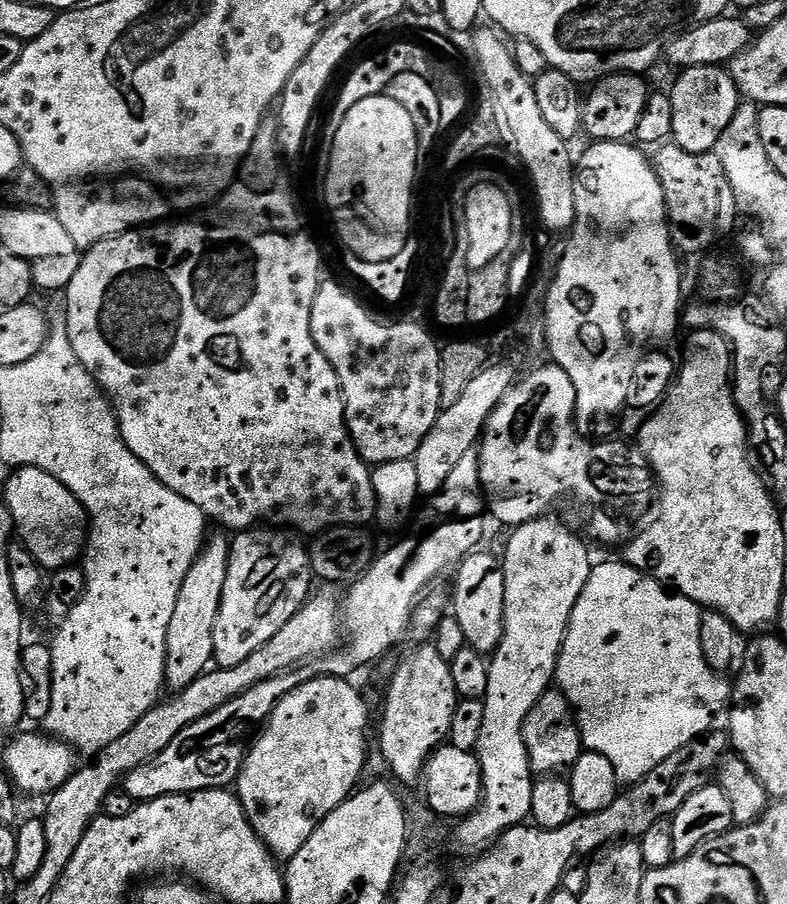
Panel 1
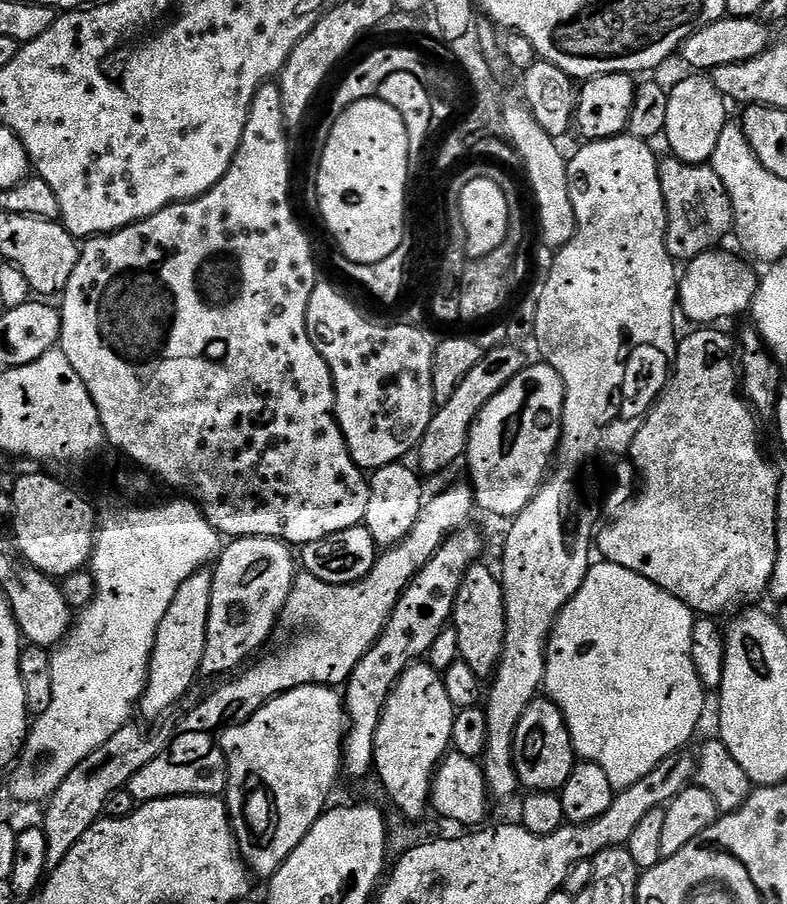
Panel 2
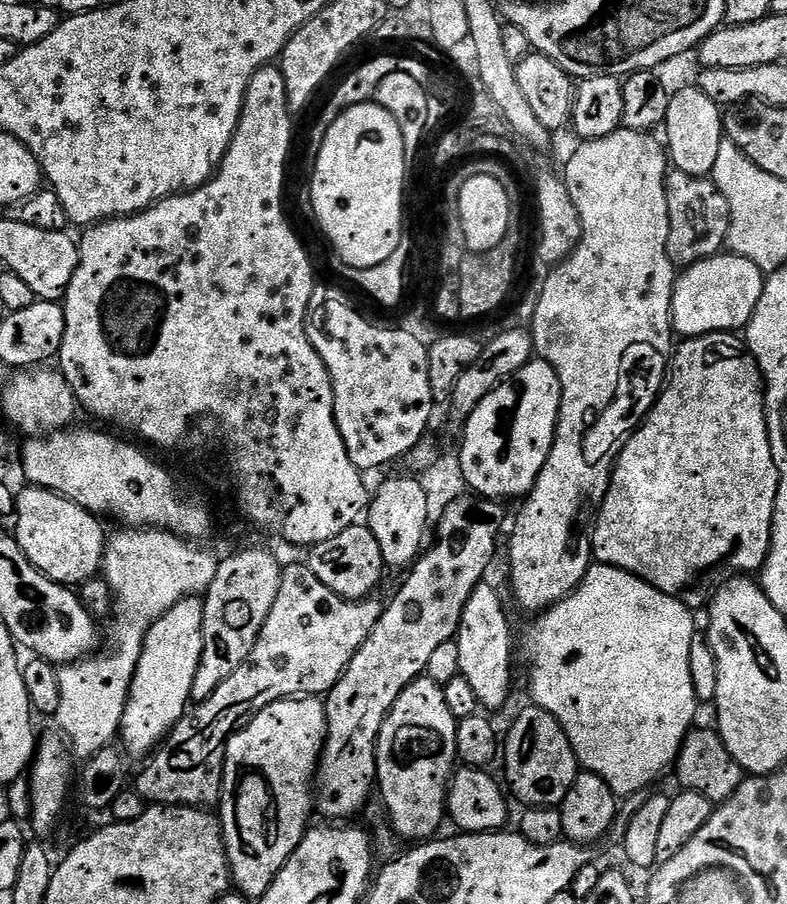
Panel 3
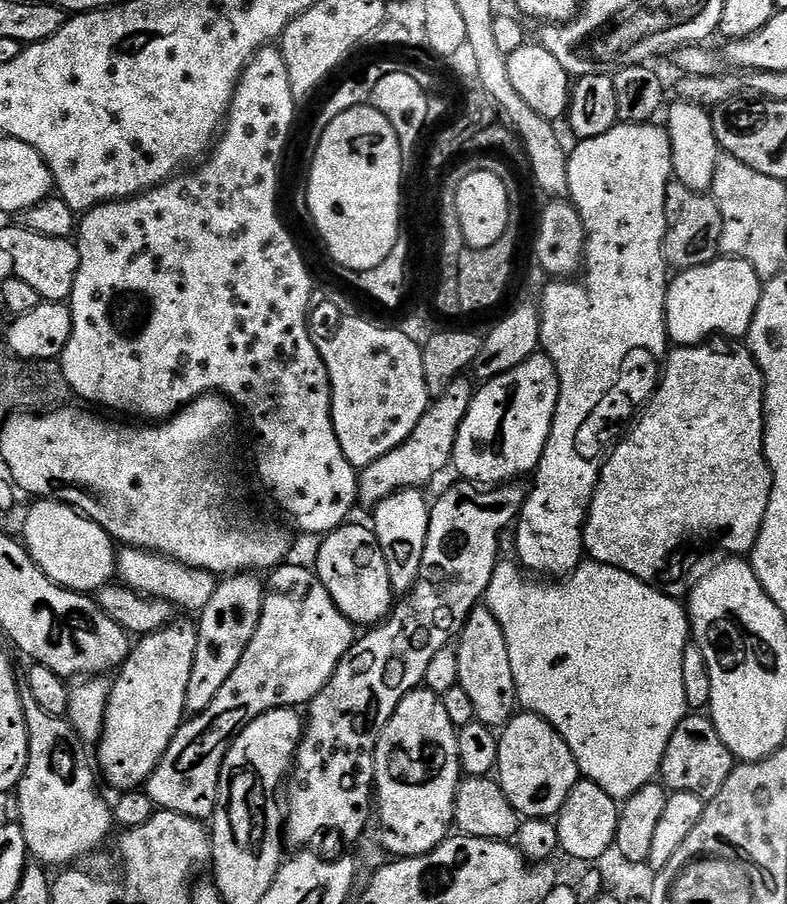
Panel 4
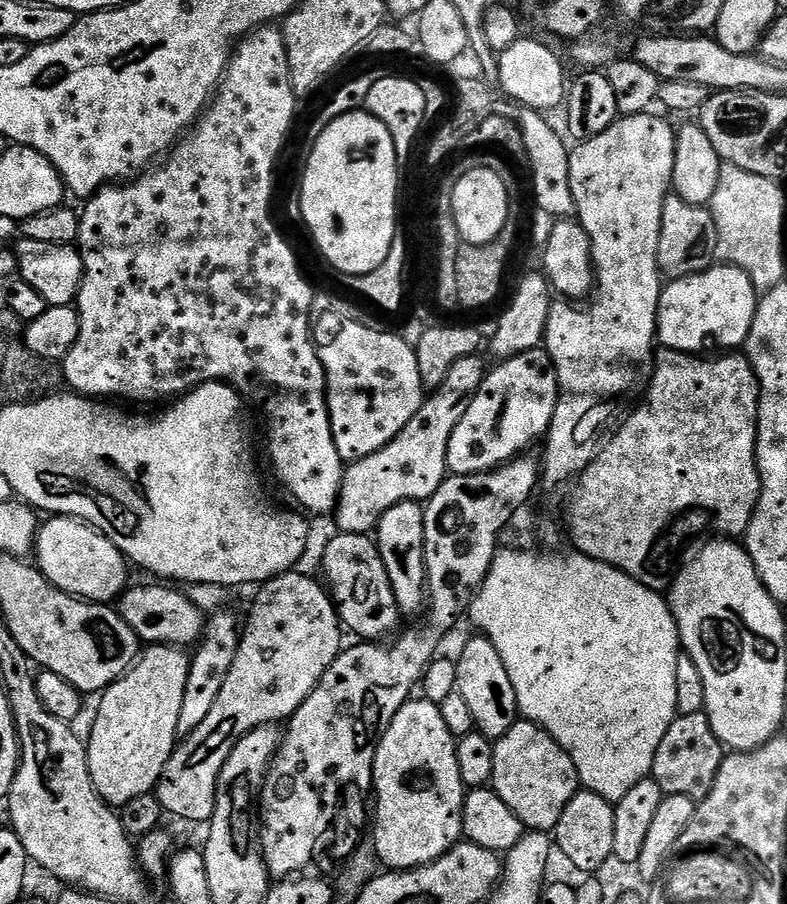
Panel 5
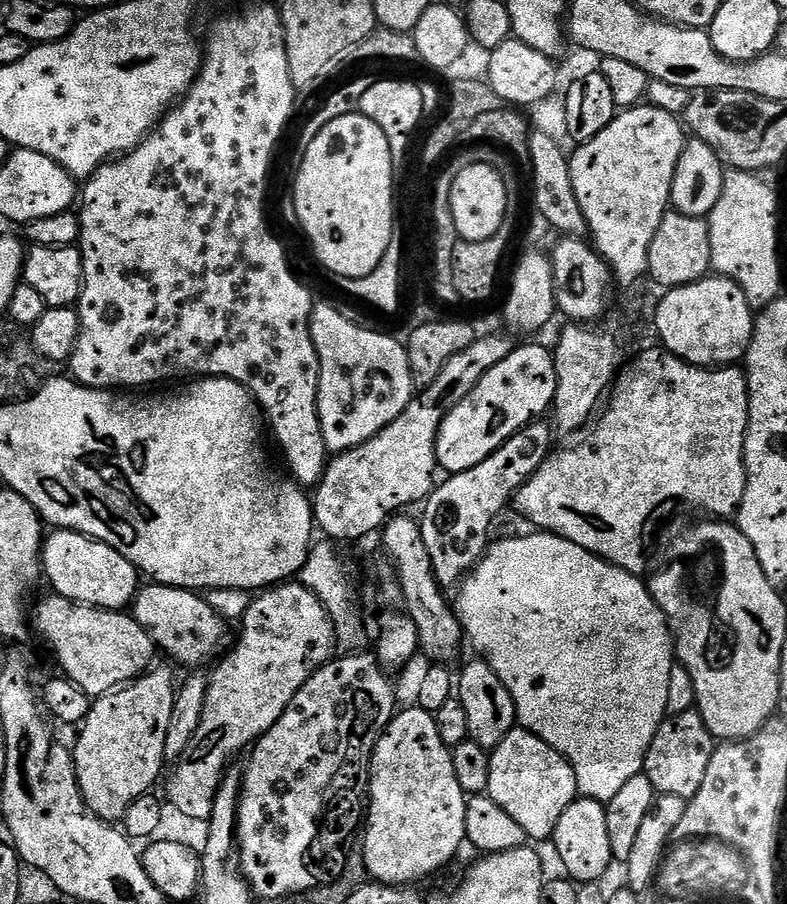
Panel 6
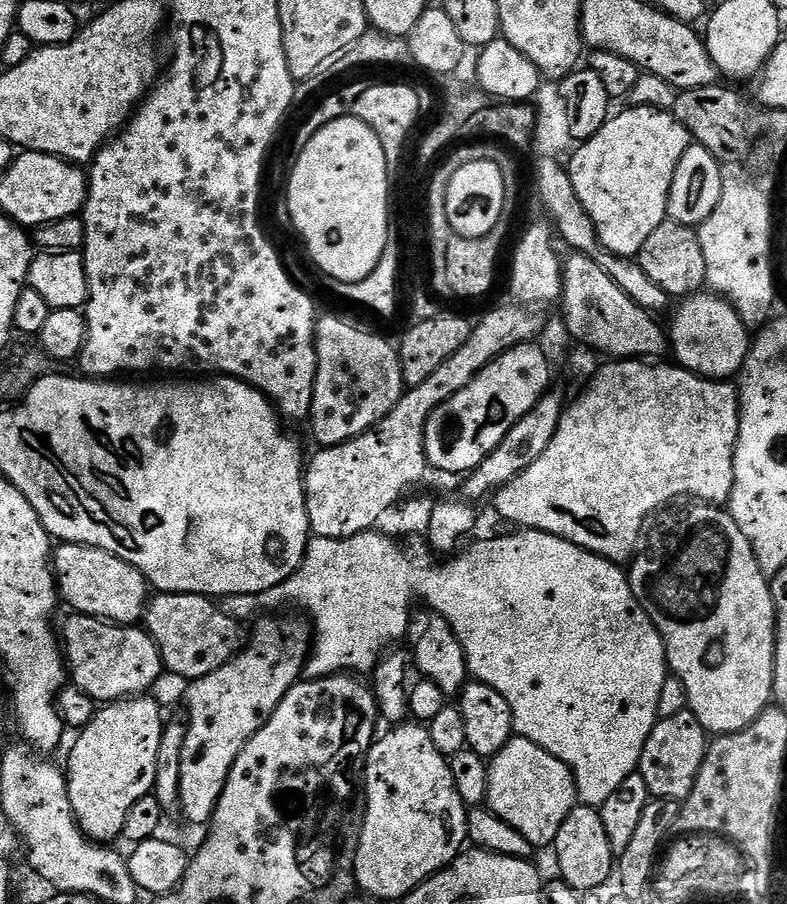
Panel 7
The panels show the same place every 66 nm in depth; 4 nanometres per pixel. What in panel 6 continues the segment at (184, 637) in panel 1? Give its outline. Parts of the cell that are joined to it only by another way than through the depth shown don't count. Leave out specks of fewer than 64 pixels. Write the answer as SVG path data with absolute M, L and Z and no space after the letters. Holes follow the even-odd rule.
M156 668L137 676L135 680L119 687L114 692L106 692L93 699L90 714L79 729L80 737L74 745L77 782L81 796L93 816L109 822L123 821L130 802L139 796L147 796L153 791L152 783L166 767L166 730L170 730L170 714L174 714L177 681L172 681L172 672L168 668Z

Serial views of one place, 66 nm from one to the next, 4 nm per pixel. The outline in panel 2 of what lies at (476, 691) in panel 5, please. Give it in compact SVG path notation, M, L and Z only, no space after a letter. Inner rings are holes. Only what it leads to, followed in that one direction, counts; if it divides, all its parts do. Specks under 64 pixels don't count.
M477 562L472 565L458 592L456 609L452 612L451 623L458 634L460 659L474 670L481 678L488 678L495 673L496 665L504 649L504 587L500 585L499 575Z

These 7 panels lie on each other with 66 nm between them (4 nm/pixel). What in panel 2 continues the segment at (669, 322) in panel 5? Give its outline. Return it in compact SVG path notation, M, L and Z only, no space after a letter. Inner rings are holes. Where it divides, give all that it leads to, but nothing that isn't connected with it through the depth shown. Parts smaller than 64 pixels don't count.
M713 250L698 254L698 258L687 261L678 280L678 308L696 326L716 326L719 320L732 320L749 311L756 293L758 272L747 259L739 260L728 252Z

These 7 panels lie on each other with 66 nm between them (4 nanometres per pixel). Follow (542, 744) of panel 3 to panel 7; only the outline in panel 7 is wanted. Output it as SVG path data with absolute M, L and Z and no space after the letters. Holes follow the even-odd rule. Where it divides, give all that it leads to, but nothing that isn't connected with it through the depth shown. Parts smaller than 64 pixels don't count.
M513 735L502 751L491 757L488 764L486 804L495 816L502 818L502 822L514 826L514 830L518 830L518 834L522 834L522 838L526 838L526 842L530 842L533 849L540 850L547 844L548 847L555 845L558 830L562 830L562 822L566 822L572 809L577 807L576 783L570 769L558 758L554 758L554 754L542 750L542 746L530 742L524 736Z

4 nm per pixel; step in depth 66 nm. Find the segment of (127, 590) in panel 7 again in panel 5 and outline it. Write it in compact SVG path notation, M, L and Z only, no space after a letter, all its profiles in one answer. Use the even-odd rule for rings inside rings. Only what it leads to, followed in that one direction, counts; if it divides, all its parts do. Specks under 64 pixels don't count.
M52 516L39 525L34 545L35 563L44 577L58 590L94 604L115 601L129 587L129 561L103 536L83 520L69 516Z

